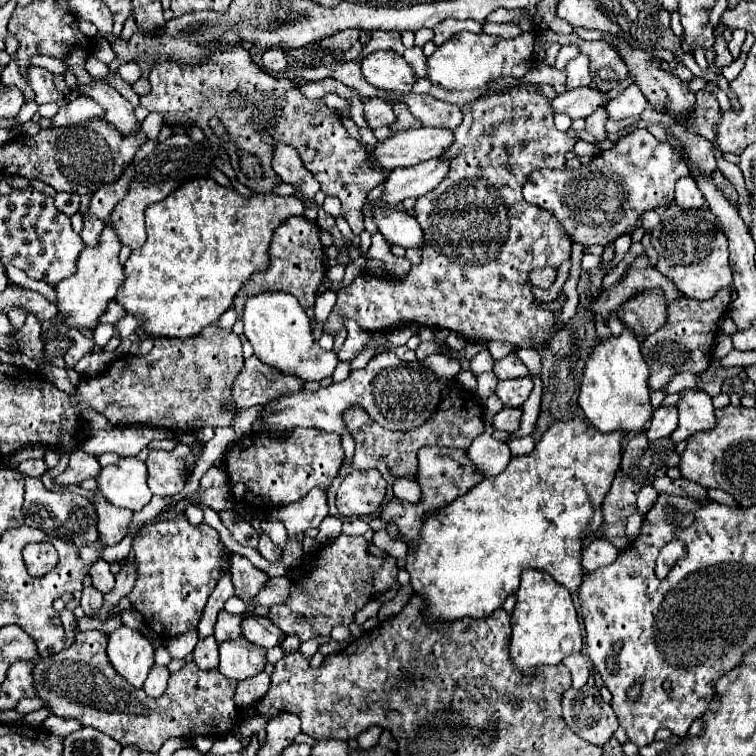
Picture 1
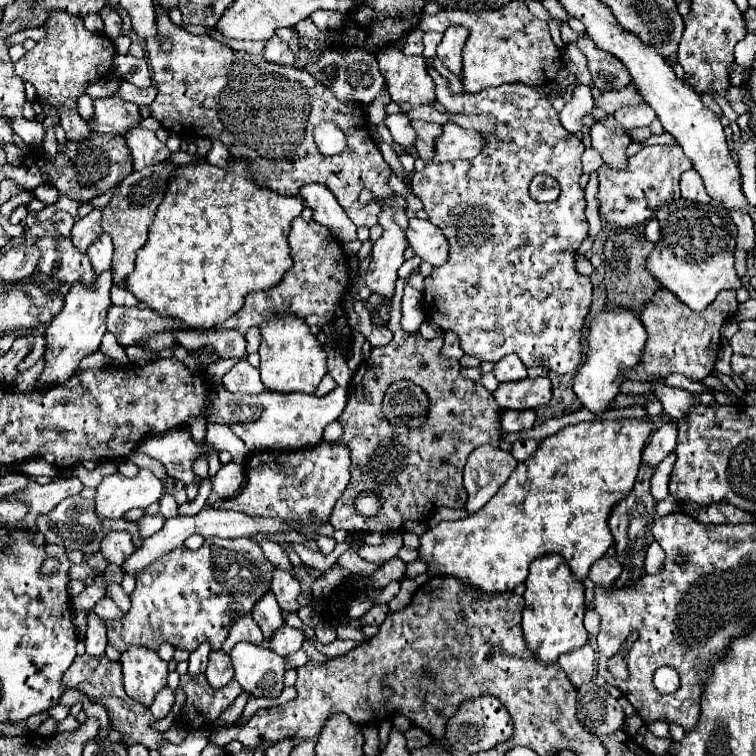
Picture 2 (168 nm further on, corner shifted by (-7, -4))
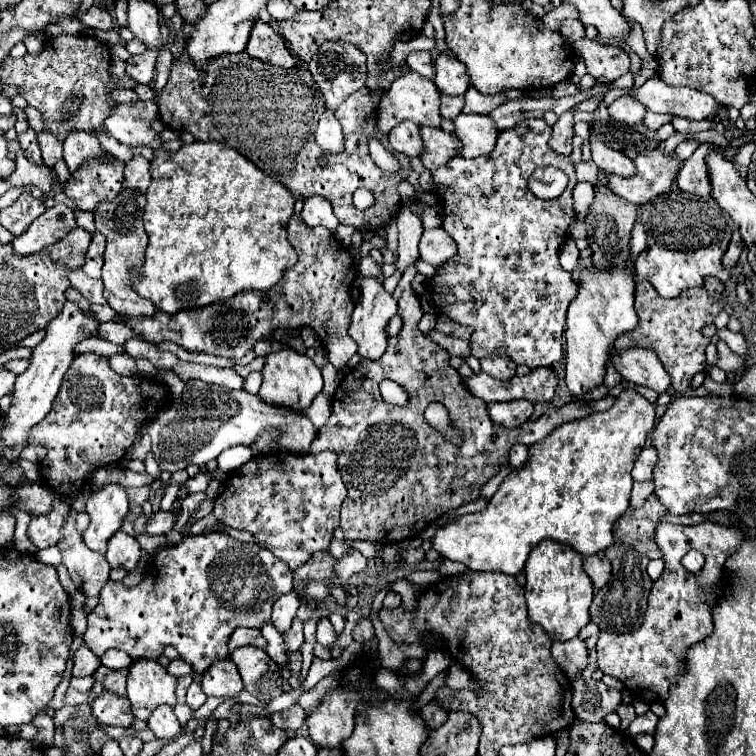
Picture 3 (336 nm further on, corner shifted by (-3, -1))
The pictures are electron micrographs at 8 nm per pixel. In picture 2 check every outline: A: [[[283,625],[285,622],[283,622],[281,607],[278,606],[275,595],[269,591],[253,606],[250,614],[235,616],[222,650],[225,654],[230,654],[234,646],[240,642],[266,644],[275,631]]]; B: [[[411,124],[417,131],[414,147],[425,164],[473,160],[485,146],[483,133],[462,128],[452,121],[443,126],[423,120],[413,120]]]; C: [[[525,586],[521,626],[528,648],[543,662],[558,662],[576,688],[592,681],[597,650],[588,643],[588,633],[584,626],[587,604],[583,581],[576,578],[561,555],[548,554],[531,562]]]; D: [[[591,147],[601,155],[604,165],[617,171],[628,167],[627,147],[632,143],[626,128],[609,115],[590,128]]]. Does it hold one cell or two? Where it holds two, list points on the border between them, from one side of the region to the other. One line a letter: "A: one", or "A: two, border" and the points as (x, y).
A: two, border (250, 614), (250, 617), (261, 630), (264, 643)
B: two, border (442, 126), (440, 134), (433, 141), (434, 160)
C: two, border (587, 643), (561, 653), (556, 661)
D: one

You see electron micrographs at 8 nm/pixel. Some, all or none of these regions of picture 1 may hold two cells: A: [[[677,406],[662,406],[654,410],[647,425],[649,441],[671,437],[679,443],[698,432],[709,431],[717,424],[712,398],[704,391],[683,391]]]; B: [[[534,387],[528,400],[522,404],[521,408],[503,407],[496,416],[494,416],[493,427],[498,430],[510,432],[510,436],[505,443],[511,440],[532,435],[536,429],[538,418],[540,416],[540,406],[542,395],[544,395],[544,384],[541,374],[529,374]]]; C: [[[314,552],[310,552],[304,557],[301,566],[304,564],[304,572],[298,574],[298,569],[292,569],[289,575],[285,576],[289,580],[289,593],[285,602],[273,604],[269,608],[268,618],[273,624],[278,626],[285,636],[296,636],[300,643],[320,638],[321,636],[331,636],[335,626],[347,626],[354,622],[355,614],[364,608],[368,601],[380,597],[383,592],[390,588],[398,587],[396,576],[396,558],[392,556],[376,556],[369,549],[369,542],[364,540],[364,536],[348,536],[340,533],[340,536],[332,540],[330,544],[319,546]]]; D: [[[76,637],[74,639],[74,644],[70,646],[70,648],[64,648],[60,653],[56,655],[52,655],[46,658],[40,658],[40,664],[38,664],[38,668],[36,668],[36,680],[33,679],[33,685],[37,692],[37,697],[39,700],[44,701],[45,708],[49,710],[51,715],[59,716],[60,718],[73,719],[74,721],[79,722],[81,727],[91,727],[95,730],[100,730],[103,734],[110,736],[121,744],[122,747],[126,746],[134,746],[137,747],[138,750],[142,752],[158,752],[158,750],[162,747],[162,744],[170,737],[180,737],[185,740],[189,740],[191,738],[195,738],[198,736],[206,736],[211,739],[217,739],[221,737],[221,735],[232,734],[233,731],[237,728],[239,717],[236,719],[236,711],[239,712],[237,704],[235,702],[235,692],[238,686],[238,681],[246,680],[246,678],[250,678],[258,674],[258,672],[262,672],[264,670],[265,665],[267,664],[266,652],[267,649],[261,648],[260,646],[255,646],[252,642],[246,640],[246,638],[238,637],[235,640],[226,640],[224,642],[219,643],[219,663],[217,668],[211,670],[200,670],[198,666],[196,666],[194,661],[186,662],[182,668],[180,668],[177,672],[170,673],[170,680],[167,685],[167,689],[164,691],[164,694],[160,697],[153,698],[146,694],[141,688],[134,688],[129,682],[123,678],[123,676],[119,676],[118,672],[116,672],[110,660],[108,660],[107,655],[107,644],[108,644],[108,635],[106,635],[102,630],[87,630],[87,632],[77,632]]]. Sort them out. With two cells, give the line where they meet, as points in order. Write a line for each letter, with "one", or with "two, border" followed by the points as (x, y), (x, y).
A: two, border (677, 406), (678, 423), (671, 432), (671, 436)
B: two, border (521, 408), (519, 425), (511, 433)
C: one
D: two, border (217, 668), (223, 675), (237, 681)

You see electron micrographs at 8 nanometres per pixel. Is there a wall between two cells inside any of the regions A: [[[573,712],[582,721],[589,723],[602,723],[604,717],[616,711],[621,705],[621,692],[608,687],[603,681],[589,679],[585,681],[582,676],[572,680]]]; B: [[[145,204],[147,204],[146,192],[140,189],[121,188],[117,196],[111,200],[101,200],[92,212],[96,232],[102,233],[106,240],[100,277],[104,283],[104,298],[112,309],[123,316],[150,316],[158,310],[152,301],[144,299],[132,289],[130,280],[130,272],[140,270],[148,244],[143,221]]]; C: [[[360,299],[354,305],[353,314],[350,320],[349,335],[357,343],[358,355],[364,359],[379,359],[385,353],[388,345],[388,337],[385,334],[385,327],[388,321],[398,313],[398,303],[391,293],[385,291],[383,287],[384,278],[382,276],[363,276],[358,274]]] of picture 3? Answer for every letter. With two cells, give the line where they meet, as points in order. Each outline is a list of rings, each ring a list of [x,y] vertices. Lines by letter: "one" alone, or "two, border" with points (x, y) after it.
A: one
B: one
C: one

